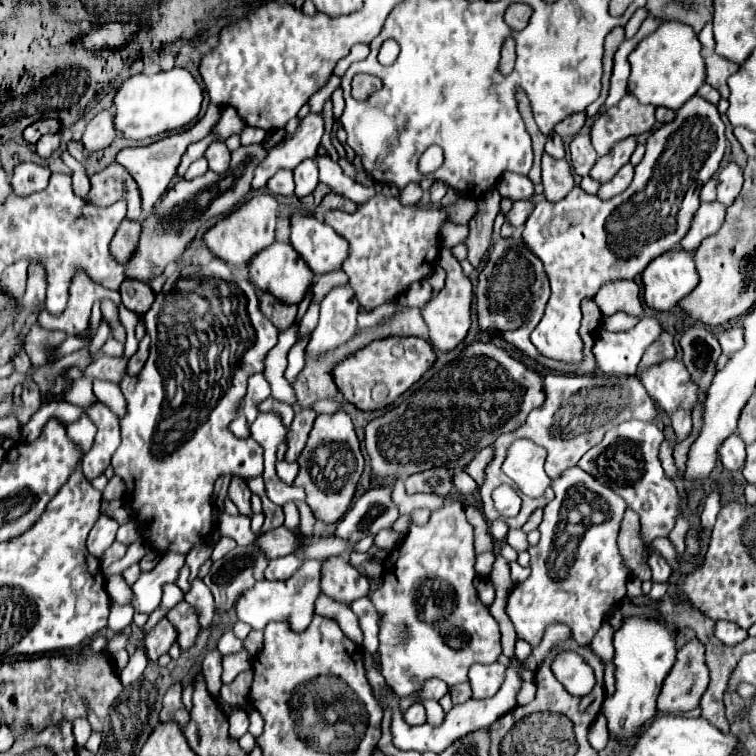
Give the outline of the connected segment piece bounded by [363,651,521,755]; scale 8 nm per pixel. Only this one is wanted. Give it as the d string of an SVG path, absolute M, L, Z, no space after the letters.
M365 651L365 655L363 655L363 667L365 667L367 681L369 681L371 689L373 689L373 695L375 695L375 699L377 699L377 703L379 703L381 707L387 707L387 709L391 711L391 737L393 737L393 745L395 745L397 749L401 749L401 751L419 751L419 753L423 753L423 751L433 751L433 753L437 753L437 755L443 753L449 745L453 745L453 741L457 741L457 739L461 739L461 737L465 737L465 735L469 735L469 733L473 733L473 731L477 731L477 729L485 729L485 727L489 727L489 725L493 725L493 721L497 721L497 717L501 717L503 713L511 711L511 709L517 705L515 693L517 693L517 689L519 689L519 685L521 685L519 669L517 669L517 667L507 667L507 679L505 679L505 683L503 683L503 687L501 687L501 693L497 693L495 697L483 699L483 701L469 699L469 701L465 701L465 703L461 703L461 705L455 705L455 707L445 715L445 721L443 721L439 727L429 725L429 723L419 725L419 727L411 727L411 725L407 725L404 721L403 714L399 708L399 697L393 693L393 689L389 689L389 685L385 685L385 677L381 677L381 669L377 667L373 653Z

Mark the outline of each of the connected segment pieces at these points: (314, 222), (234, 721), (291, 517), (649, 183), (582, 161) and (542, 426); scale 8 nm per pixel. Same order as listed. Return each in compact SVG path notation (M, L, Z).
M293 213L289 217L289 241L317 275L341 269L347 257L347 241L325 225L325 221L311 215Z
M233 711L229 715L229 725L231 725L229 727L229 737L241 739L249 729L249 719L247 719L247 715L243 711Z
M293 503L283 505L283 513L285 513L285 527L293 529L293 527L300 525L300 514L299 511L297 511L297 507L295 507Z
M691 97L691 99L677 111L675 121L663 125L661 129L657 129L657 131L647 139L645 157L643 157L643 161L635 167L635 177L633 177L631 185L629 185L623 193L619 193L619 195L615 195L615 197L603 201L599 195L589 195L589 193L585 193L579 185L575 185L573 191L571 191L565 199L561 199L561 201L557 201L557 203L549 203L549 201L545 201L545 199L539 199L539 201L537 201L537 207L533 209L533 213L529 215L527 223L525 223L523 241L525 241L525 245L543 261L545 271L547 271L547 277L549 277L549 281L551 281L551 299L549 299L549 303L547 303L545 315L543 315L543 319L539 321L539 325L535 327L535 331L531 333L531 343L539 349L541 355L547 355L547 357L553 357L553 359L559 359L559 361L581 361L581 347L583 347L583 343L581 343L581 339L579 339L579 335L577 335L579 325L581 325L581 309L579 309L581 299L583 299L583 297L593 297L593 295L599 291L599 287L601 287L603 283L619 281L619 279L635 279L635 277L647 267L649 261L653 261L653 259L659 257L661 253L665 253L665 251L673 249L675 245L679 245L681 237L685 237L685 233L689 231L689 225L691 225L691 221L693 221L693 215L695 215L697 209L699 209L699 203L701 203L701 201L699 201L699 191L701 191L701 187L709 181L709 177L713 177L713 175L717 173L719 163L721 163L721 159L723 159L723 153L725 153L725 135L723 135L723 133L725 133L725 125L723 125L723 121L721 121L721 117L719 117L717 107L715 107L713 103L701 99L701 97Z
M577 135L571 145L569 145L569 151L571 151L571 163L573 163L573 169L577 175L585 177L589 171L591 171L591 165L597 161L597 153L589 141L589 135Z
M545 375L545 395L547 395L547 401L545 401L545 405L543 405L541 409L531 411L529 417L527 417L527 421L525 421L519 429L501 435L501 437L493 443L493 445L495 445L495 457L493 457L493 461L489 463L485 483L481 485L483 515L485 515L489 521L493 521L493 519L503 519L503 521L509 525L509 529L523 527L525 521L529 519L529 515L531 515L537 507L545 507L545 505L553 499L553 495L551 495L551 487L547 487L545 493L543 493L539 499L531 499L531 497L527 497L527 495L519 495L523 503L521 503L521 511L519 511L515 517L501 517L501 515L497 513L497 509L493 507L491 493L493 493L495 487L499 487L499 485L503 485L503 483L509 485L509 487L515 487L515 483L513 483L513 481L511 481L511 479L501 471L501 465L503 465L503 461L505 461L505 457L507 457L507 449L509 449L509 445L511 445L515 439L529 439L529 441L533 441L533 443L537 443L537 445L541 445L541 447L547 449L545 473L547 473L547 477L549 477L551 481L555 481L555 479L557 479L565 469L575 467L577 461L579 461L579 459L581 459L581 457L583 457L583 455L585 455L593 445L601 443L601 437L603 437L609 429L613 429L613 427L617 427L617 425L621 425L621 423L625 423L625 421L629 421L629 419L653 421L653 419L657 417L657 413L659 413L657 405L653 405L653 399L645 393L645 387L641 385L639 377L635 377L635 375L621 377L621 379L619 379L619 377L597 377L597 375L569 375L569 377L563 377L563 375L549 377L549 375Z

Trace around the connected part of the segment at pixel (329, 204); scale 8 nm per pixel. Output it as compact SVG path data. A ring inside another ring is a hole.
M329 193L323 203L321 203L325 209L341 209L341 211L347 211L347 213L355 213L357 211L357 203L353 203L351 199L339 195L339 193Z

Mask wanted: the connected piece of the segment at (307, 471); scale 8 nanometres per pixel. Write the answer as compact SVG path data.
M345 411L317 415L313 431L309 433L307 445L301 451L297 463L301 471L293 485L303 485L307 493L307 505L311 507L315 519L321 519L323 523L337 523L347 513L355 495L357 481L363 473L363 455L351 417Z

